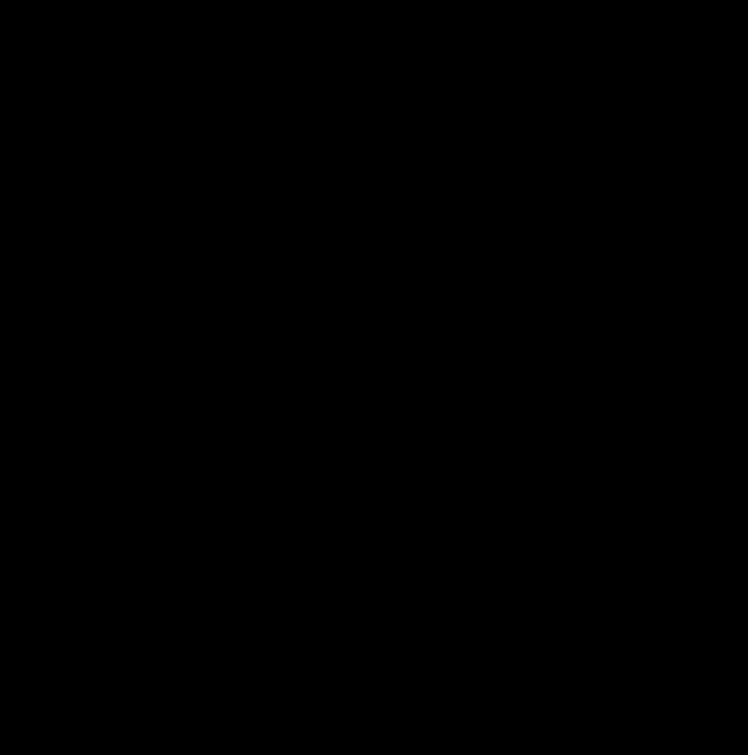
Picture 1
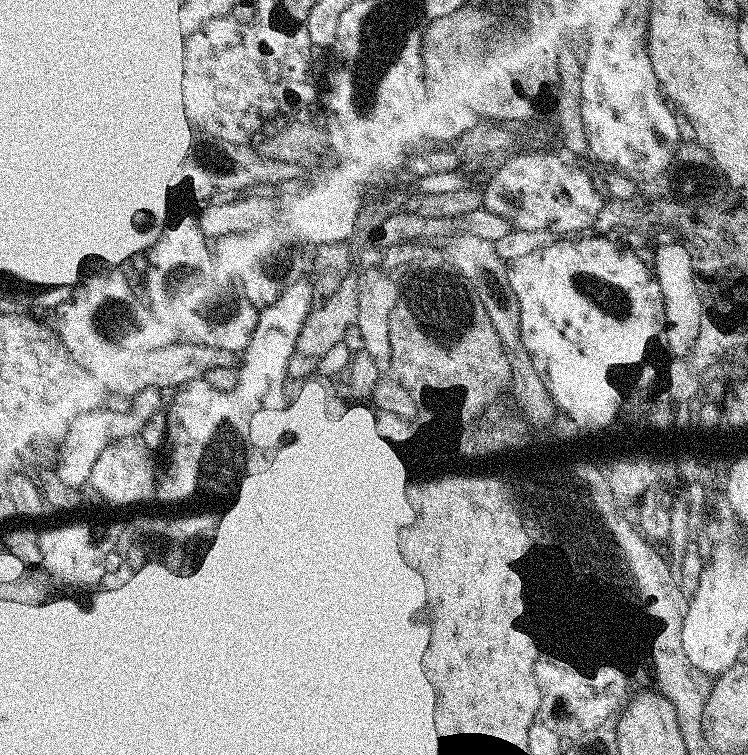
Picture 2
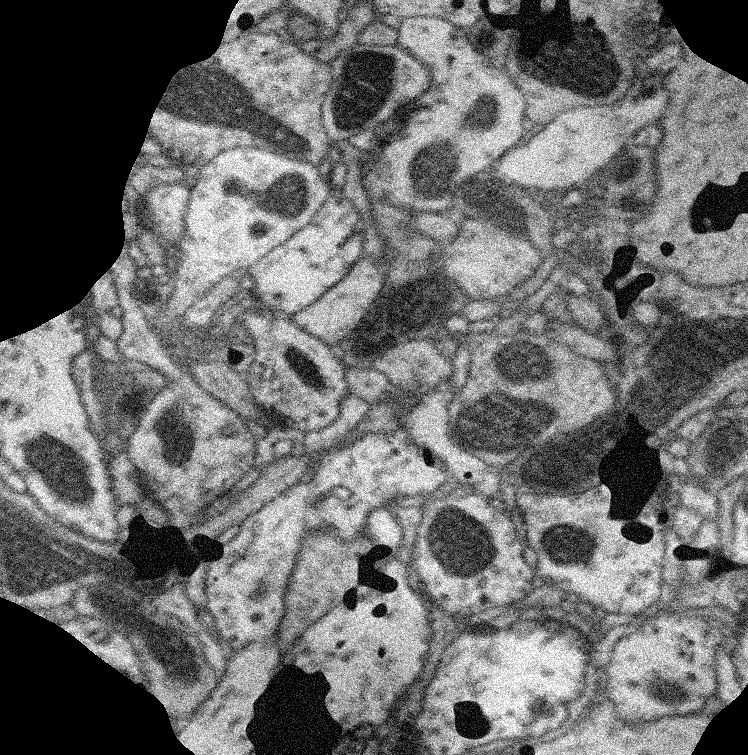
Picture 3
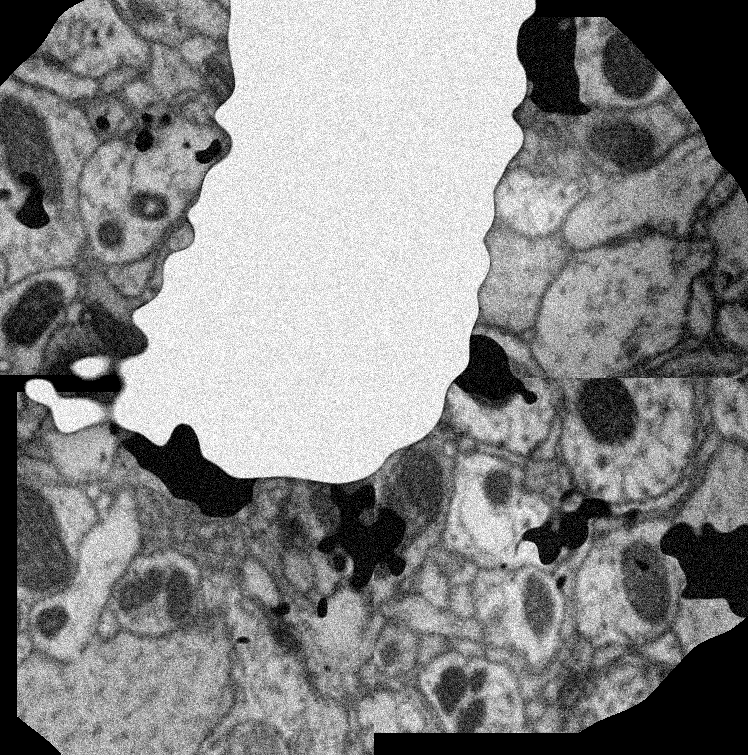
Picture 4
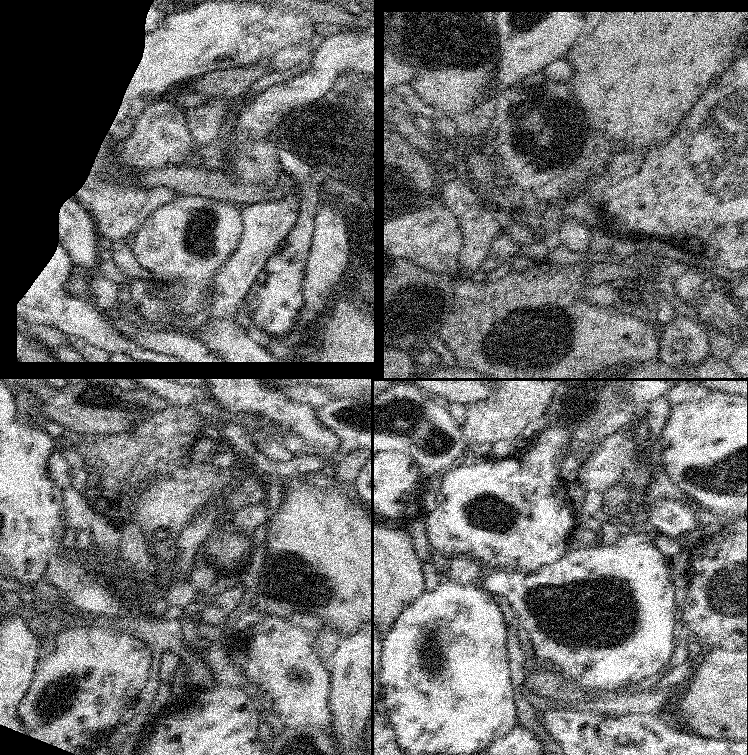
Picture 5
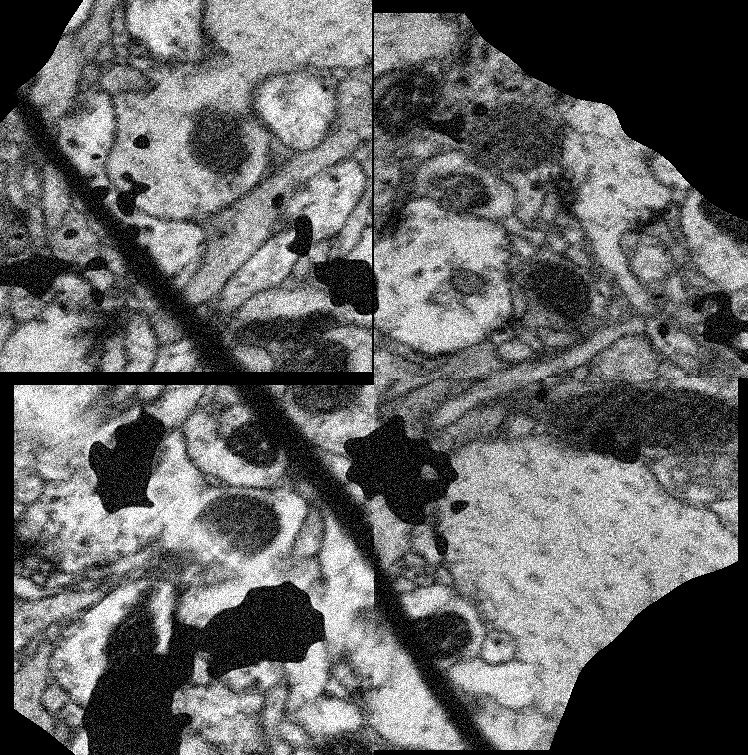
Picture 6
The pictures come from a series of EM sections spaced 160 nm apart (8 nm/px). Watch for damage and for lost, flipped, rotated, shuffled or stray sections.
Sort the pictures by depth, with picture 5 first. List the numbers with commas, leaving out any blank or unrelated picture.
5, 4, 3, 2, 6

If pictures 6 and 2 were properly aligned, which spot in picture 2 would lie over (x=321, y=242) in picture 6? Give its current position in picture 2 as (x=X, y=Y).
(x=533, y=216)

